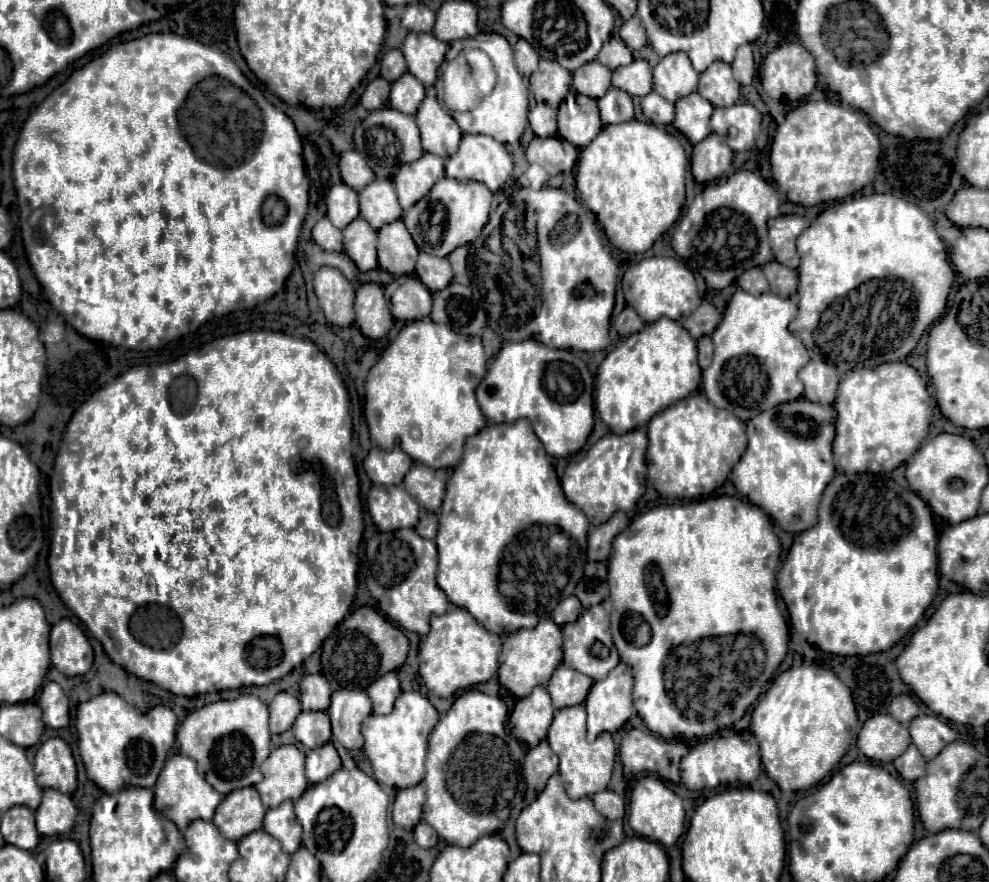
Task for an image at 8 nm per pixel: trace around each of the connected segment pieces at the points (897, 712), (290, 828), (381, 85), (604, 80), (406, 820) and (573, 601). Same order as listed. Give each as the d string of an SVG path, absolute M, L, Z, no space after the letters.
M898 695L896 699L892 699L892 703L888 707L888 713L898 723L904 723L904 725L908 725L918 715L918 711L920 711L918 703L910 695Z
M290 799L284 801L280 807L266 811L264 831L268 831L274 839L278 839L284 851L288 851L290 855L300 847L302 827L294 815L294 803Z
M376 77L374 81L368 83L366 91L360 97L360 103L364 109L374 111L374 109L388 105L388 95L390 95L390 83L382 77Z
M598 61L586 63L584 67L574 71L574 89L582 95L600 99L600 95L604 95L610 89L610 79L612 79L612 71L608 67L604 67Z
M422 785L400 789L396 793L394 809L392 809L394 823L398 827L404 827L406 831L412 831L412 827L416 827L416 823L420 821L422 805L424 805L424 787Z
M572 595L572 597L562 599L562 601L556 605L556 609L552 611L552 619L554 619L556 625L566 625L566 623L576 621L578 615L580 615L580 611L582 611L582 605L580 605L580 601Z

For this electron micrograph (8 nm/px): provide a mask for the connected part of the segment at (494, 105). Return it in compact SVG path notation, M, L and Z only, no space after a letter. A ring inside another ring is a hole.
M482 33L482 35L476 35L474 39L450 43L448 51L460 51L464 47L478 47L478 49L488 53L488 57L494 63L498 83L496 83L490 97L486 97L476 109L464 113L464 123L458 123L460 129L464 133L480 133L480 135L494 137L500 143L508 143L508 145L516 143L528 125L528 91L526 91L526 85L522 81L522 75L518 73L518 69L514 65L514 55L512 55L510 43L498 33Z

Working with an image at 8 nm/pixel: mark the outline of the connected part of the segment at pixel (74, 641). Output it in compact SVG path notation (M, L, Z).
M60 619L52 627L50 653L52 653L52 665L68 677L84 675L94 661L94 651L84 631L70 619Z

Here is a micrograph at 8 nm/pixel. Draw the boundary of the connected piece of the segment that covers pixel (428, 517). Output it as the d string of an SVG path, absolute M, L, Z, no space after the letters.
M422 511L418 525L414 527L418 531L420 537L424 539L434 539L436 531L438 531L438 515L430 513L430 511Z

